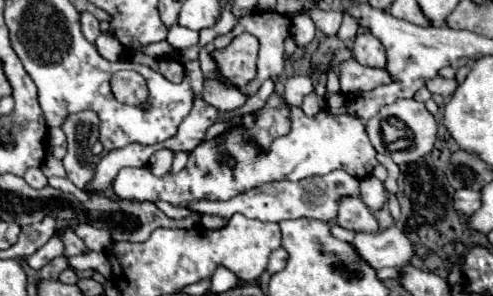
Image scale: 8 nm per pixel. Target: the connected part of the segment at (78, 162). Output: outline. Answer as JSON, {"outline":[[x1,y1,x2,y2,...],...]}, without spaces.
{"outline":[[91,109,83,113,71,113,71,117,63,121,61,129,67,137,67,155,63,157,63,167,67,177,85,191,95,169,91,145,99,139,99,117]]}

